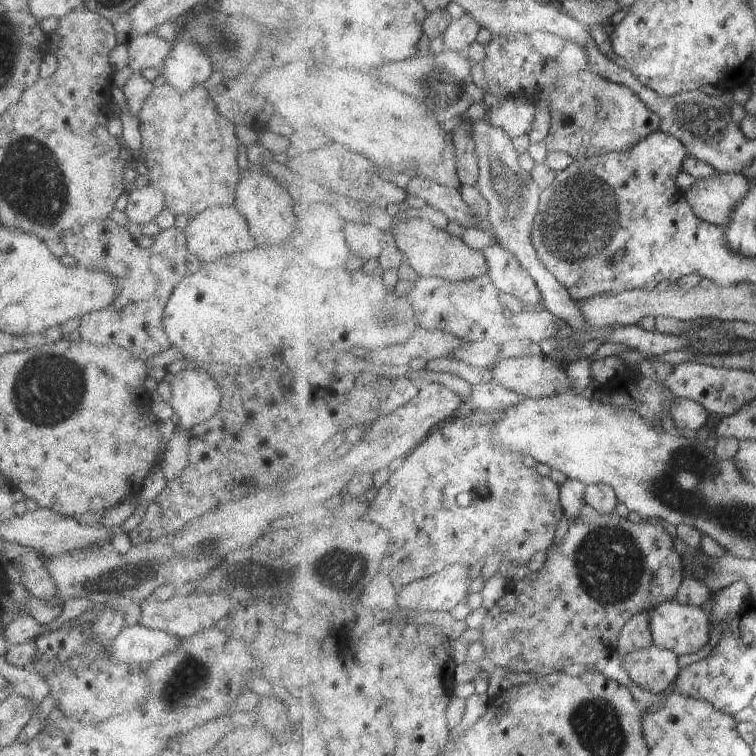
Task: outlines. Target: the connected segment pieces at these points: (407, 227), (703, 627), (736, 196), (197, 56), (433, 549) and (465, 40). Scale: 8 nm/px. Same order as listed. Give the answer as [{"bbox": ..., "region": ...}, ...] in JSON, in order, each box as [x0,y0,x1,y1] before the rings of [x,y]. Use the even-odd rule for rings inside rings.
[{"bbox":[392,216,490,281],"region":[[[427,216],[403,219],[392,228],[392,236],[420,278],[441,277],[448,281],[466,281],[490,274],[484,252],[471,248],[462,237],[452,236],[447,229],[434,226]]]},{"bbox":[650,601,710,654],"region":[[[669,601],[650,613],[655,646],[678,654],[694,654],[710,642],[710,616],[700,605]]]},{"bbox":[686,171,753,228],"region":[[[718,171],[711,178],[697,179],[686,196],[702,220],[726,228],[738,204],[753,192],[753,186],[752,180],[742,173]]]},{"bbox":[160,40,213,93],"region":[[[176,40],[172,46],[160,70],[165,84],[180,93],[202,85],[213,70],[208,56],[190,40]]]},{"bbox":[361,419,567,586],"region":[[[454,419],[450,420],[448,423],[444,424],[441,428],[436,429],[431,438],[421,447],[414,450],[413,454],[408,458],[405,458],[400,462],[400,466],[397,468],[397,472],[392,474],[392,478],[390,478],[390,482],[384,486],[384,488],[379,487],[379,494],[373,500],[372,503],[369,503],[367,506],[361,507],[363,516],[368,516],[368,520],[372,520],[374,523],[377,523],[379,526],[382,526],[384,529],[387,529],[391,534],[391,542],[389,545],[388,554],[386,554],[386,558],[384,558],[384,572],[388,572],[390,574],[390,578],[394,580],[394,584],[402,584],[402,586],[406,586],[406,584],[414,584],[416,580],[422,580],[422,578],[428,578],[437,572],[445,572],[447,569],[450,569],[454,565],[464,565],[465,568],[478,568],[478,564],[490,564],[490,560],[498,560],[498,556],[502,557],[502,564],[517,565],[517,566],[526,566],[528,565],[540,552],[548,552],[551,550],[552,546],[554,546],[554,542],[556,542],[556,536],[558,536],[558,526],[560,526],[560,522],[562,522],[562,518],[567,516],[565,512],[565,506],[562,503],[561,498],[561,486],[554,482],[550,477],[544,477],[538,470],[534,468],[527,468],[526,464],[523,462],[524,456],[519,453],[512,453],[510,451],[506,451],[505,449],[500,449],[499,447],[492,446],[492,439],[490,437],[490,431],[494,428],[492,424],[486,424],[481,426],[474,426],[474,424],[470,424],[469,419]]]},{"bbox":[444,13,482,53],"region":[[[466,13],[448,28],[444,35],[445,46],[450,51],[468,53],[478,41],[480,30],[482,24],[472,14]]]}]

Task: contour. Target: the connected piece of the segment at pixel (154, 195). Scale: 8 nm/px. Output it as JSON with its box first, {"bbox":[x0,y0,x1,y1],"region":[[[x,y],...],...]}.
{"bbox":[124,185,165,226],"region":[[[153,185],[128,194],[128,205],[124,211],[128,220],[140,226],[154,221],[165,210],[165,195]]]}

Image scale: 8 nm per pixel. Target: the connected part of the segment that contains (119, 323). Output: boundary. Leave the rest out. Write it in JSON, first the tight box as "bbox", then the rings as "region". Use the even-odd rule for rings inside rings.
{"bbox":[60,218,201,364],"region":[[[108,218],[90,222],[80,229],[78,233],[63,235],[60,238],[60,244],[67,254],[74,257],[78,267],[99,271],[115,277],[115,282],[119,289],[114,303],[104,309],[97,309],[80,316],[78,330],[80,331],[81,341],[92,345],[117,345],[145,364],[151,361],[154,356],[162,355],[164,351],[171,347],[163,328],[163,313],[168,298],[176,285],[185,277],[197,272],[201,266],[200,260],[188,251],[188,245],[186,245],[184,234],[182,234],[180,228],[173,227],[161,231],[155,237],[150,248],[142,249],[138,246],[136,240],[132,240],[127,228]]]}

